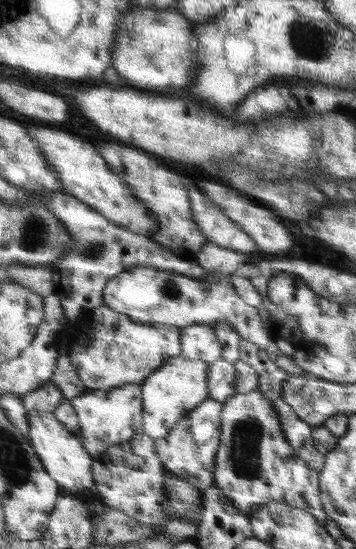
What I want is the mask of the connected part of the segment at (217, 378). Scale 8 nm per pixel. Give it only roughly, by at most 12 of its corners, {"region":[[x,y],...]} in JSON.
{"region":[[209,364],[209,399],[224,403],[236,394],[235,364]]}

